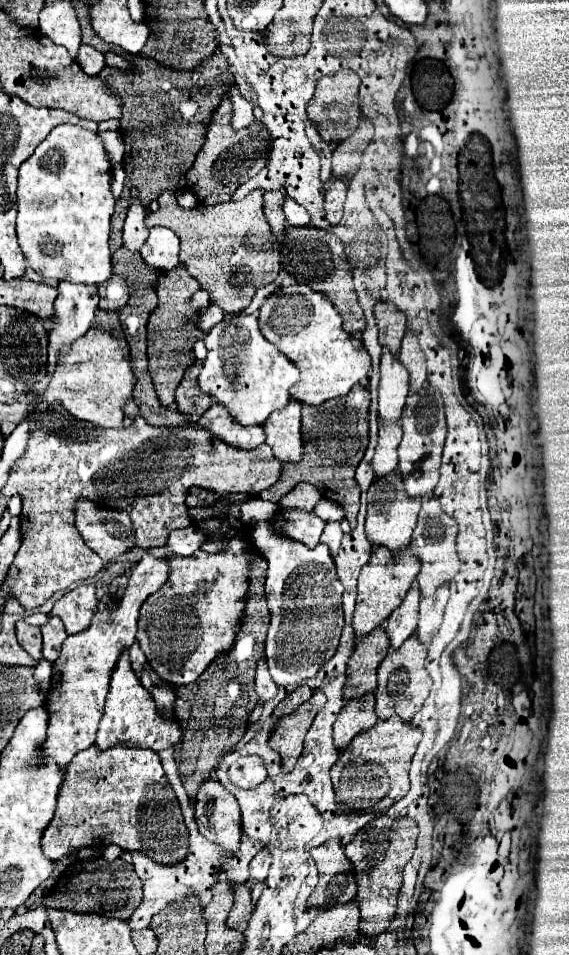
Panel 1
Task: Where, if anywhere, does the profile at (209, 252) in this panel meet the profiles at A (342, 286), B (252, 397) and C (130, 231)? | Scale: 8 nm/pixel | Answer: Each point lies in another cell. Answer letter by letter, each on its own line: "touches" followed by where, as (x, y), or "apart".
A: touches (280, 249)
B: touches (233, 313)
C: touches (144, 221)

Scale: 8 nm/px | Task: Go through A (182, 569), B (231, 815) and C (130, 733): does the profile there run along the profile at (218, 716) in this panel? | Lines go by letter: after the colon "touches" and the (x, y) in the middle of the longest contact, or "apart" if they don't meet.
A: touches (225, 653)
B: touches (199, 787)
C: touches (181, 733)

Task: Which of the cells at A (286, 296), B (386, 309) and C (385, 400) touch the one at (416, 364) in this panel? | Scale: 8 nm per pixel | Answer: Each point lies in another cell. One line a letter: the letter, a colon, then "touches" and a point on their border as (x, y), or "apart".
A: apart
B: touches (401, 342)
C: touches (407, 370)

